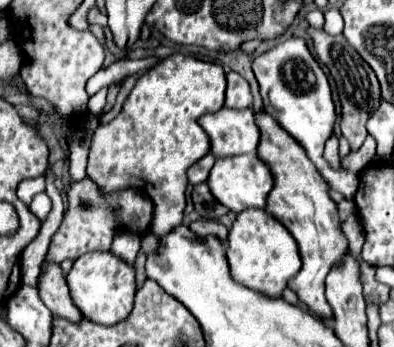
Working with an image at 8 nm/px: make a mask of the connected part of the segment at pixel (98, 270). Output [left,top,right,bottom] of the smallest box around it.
[67,252,135,326]

